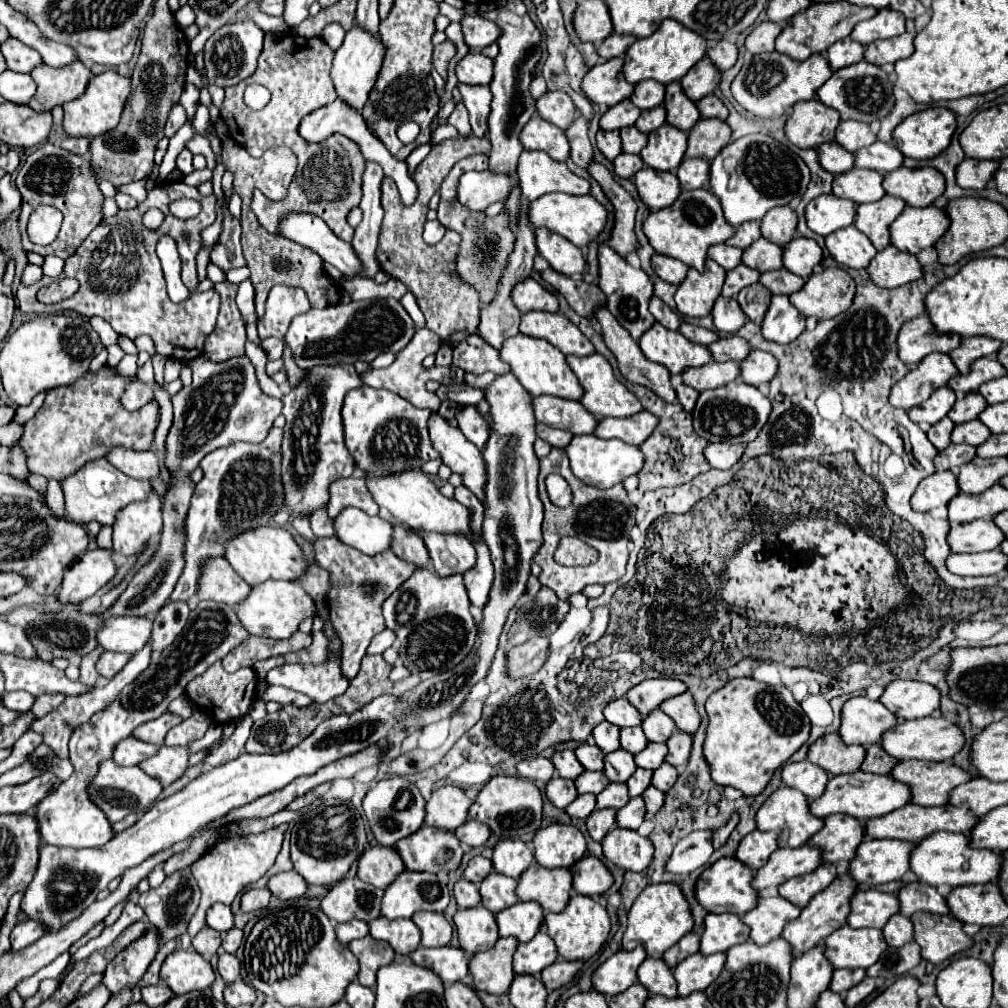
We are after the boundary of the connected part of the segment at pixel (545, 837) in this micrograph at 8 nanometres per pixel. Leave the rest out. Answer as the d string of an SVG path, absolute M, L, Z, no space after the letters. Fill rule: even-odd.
M551 823L533 837L535 861L547 869L571 867L585 855L585 837L573 825Z

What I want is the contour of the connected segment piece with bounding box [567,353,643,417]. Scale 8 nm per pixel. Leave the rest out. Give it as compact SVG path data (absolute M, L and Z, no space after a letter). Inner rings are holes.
M593 353L593 355L587 355L587 357L567 355L567 363L569 363L569 367L573 369L573 373L577 375L577 379L583 387L583 397L579 401L581 401L583 407L589 409L589 413L593 413L597 417L629 417L629 415L643 411L637 397L625 385L621 385L615 379L613 369L603 355L599 355L599 353Z

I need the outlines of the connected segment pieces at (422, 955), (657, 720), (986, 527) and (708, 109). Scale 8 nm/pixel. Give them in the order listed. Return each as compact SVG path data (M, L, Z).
M451 945L433 947L433 949L417 947L409 957L415 965L421 965L425 969L435 971L445 985L461 981L469 973L469 969L467 969L469 959L467 959L465 951L455 949Z
M655 709L655 711L651 711L649 715L643 717L641 729L643 729L647 741L659 741L659 743L663 743L663 741L667 741L671 731L675 729L675 723L661 709Z
M975 519L971 523L951 525L947 543L955 553L979 553L997 549L1005 539L1003 531L991 519Z
M707 95L703 99L699 99L697 109L701 113L701 117L717 117L717 119L727 119L727 107L715 97L715 95Z

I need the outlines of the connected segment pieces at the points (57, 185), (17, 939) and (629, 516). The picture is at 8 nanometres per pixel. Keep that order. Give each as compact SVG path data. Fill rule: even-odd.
M45 143L25 159L25 163L15 179L15 185L23 197L19 229L21 229L25 251L37 251L39 255L57 255L61 259L69 259L77 251L77 247L89 237L89 233L93 231L97 221L103 219L101 203L105 197L97 187L95 171L91 169L89 157L81 157L71 151L65 151L63 147ZM39 205L53 205L63 213L63 229L59 231L57 239L51 245L35 245L29 241L29 235L27 235L29 215Z
M35 921L19 923L11 933L11 949L9 951L15 953L15 951L31 945L39 937L43 937L43 925L35 925Z
M553 449L547 457L541 459L541 473L539 473L539 499L545 505L545 519L543 519L543 549L539 549L533 555L533 561L543 569L539 575L541 585L551 587L559 599L567 601L573 593L579 593L587 585L607 585L613 581L619 581L625 575L627 559L629 559L629 531L635 525L635 505L627 499L627 493L621 483L609 487L609 489L595 489L589 485L583 485L569 469L567 455L563 455L561 449ZM549 473L561 475L569 487L573 489L573 501L569 507L561 509L555 507L545 491L545 477ZM563 535L575 535L583 539L585 543L593 545L599 551L599 559L593 565L587 567L561 567L553 561L553 551Z

